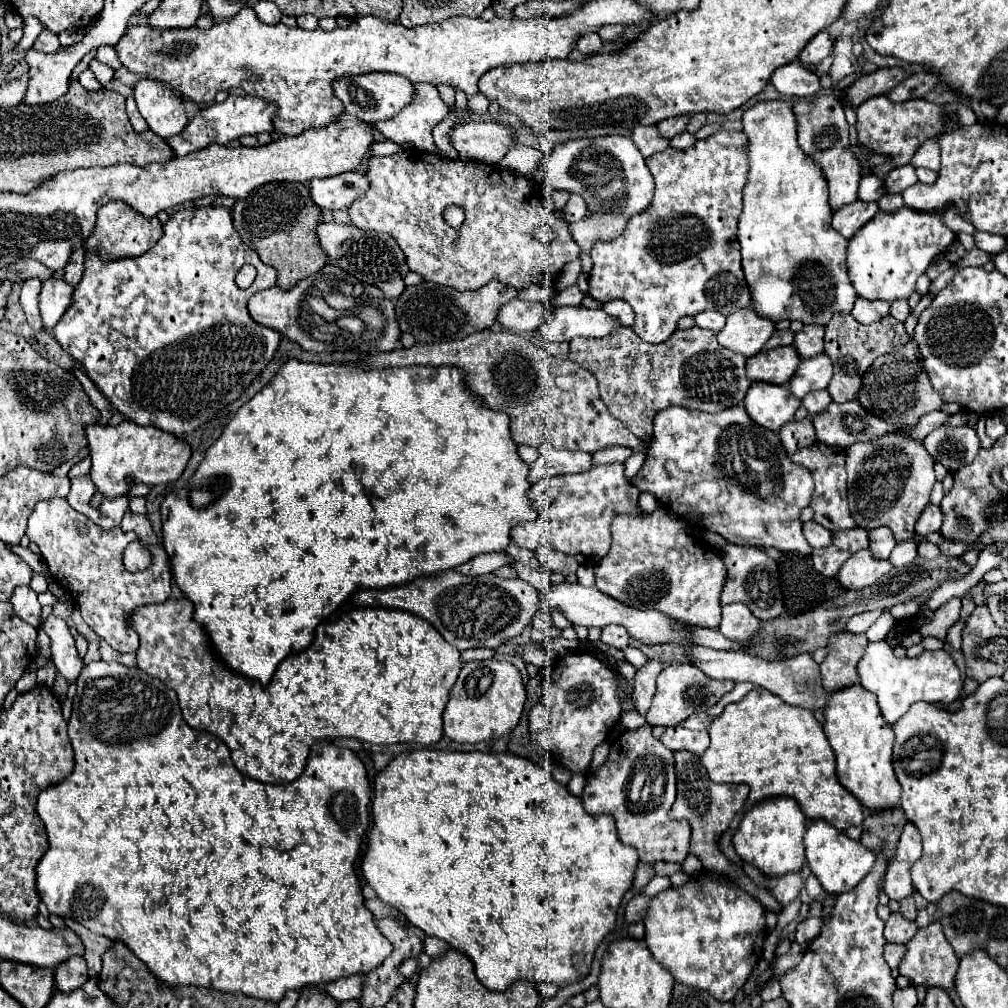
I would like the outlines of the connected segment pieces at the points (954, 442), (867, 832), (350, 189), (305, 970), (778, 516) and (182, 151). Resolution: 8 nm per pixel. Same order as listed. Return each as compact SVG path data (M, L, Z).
M941 426L923 440L923 446L931 458L943 464L949 472L967 466L981 448L979 438L971 426Z
M889 808L889 810L867 814L863 820L861 844L873 852L883 850L889 860L893 856L895 844L905 824L907 824L907 818L901 808Z
M345 172L331 178L315 178L309 182L311 198L323 210L345 210L367 192L367 176L363 172Z
M91 662L83 668L83 672L79 674L77 678L77 696L73 700L73 712L71 712L71 718L69 718L69 738L71 738L71 744L73 744L73 750L75 750L75 766L73 766L73 772L69 778L57 782L57 784L51 784L49 788L41 790L39 794L39 800L37 800L37 814L41 818L41 822L45 824L45 834L47 834L47 850L45 854L41 856L35 872L37 872L37 890L39 890L39 896L41 900L47 904L49 912L51 914L57 914L61 918L73 918L75 922L83 924L85 928L89 928L91 932L95 934L101 934L101 936L107 936L107 938L117 938L117 940L123 940L129 950L141 958L141 962L151 970L151 974L155 974L161 982L169 984L169 986L179 986L179 984L187 984L187 986L201 986L201 988L211 988L211 990L219 990L219 992L229 992L229 994L235 994L235 992L243 992L247 996L253 996L253 998L261 998L261 1000L271 1000L271 1002L279 1002L283 998L283 994L287 990L299 990L303 986L309 986L309 984L327 984L327 982L333 982L333 980L339 980L343 976L351 976L351 974L363 974L363 972L371 972L375 970L377 966L383 964L383 960L391 954L391 944L389 940L379 932L375 920L373 920L373 914L365 908L365 900L361 896L361 886L359 886L359 878L355 876L355 860L357 860L357 852L361 848L361 842L363 842L363 836L371 824L371 816L369 816L369 802L371 802L371 788L369 788L369 780L367 780L367 772L365 772L365 766L363 762L347 748L339 748L335 744L331 744L329 740L319 740L311 746L311 754L309 754L309 760L307 760L307 766L305 766L305 772L293 780L291 784L263 784L263 782L257 782L257 780L251 780L251 778L243 778L243 774L233 766L231 762L231 752L227 748L227 744L223 740L219 740L217 736L209 734L209 732L201 732L201 730L195 730L191 726L185 724L183 716L181 716L181 710L179 710L179 702L177 702L177 694L175 690L167 688L159 678L153 678L145 672L141 672L139 668L127 668L123 664L117 664L117 662Z
M671 406L663 412L659 412L653 420L653 438L649 440L649 448L647 448L647 460L643 464L643 468L631 478L631 484L637 486L641 492L649 492L653 494L661 506L667 506L669 510L673 510L675 514L687 518L689 522L693 524L699 524L703 526L705 530L713 530L717 534L721 534L723 538L727 538L727 542L731 544L747 544L747 546L773 546L777 550L783 550L783 552L799 552L799 554L811 554L811 546L807 544L807 540L803 538L803 532L801 532L801 520L799 520L799 514L801 510L809 504L811 500L811 492L813 492L813 478L809 474L807 468L803 466L795 466L795 462L791 462L791 458L787 456L781 440L779 440L779 434L777 432L771 432L759 424L755 424L747 414L745 414L745 408L741 406L733 406L733 408L727 408L723 412L717 412L717 414L707 414L707 412L699 412L699 410L687 410L687 408L681 408L681 406Z
M229 96L225 102L221 104L211 104L209 108L201 110L187 126L181 134L177 136L171 136L167 140L171 152L175 158L179 156L185 156L189 152L195 152L195 150L201 150L203 146L209 146L209 144L227 144L231 140L237 140L241 136L247 136L247 134L275 134L275 104L269 104L267 100L263 98L255 98L255 96Z

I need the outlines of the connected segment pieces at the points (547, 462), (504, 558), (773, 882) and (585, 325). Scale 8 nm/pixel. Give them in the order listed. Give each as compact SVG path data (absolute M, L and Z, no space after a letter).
M541 446L539 458L531 464L527 480L531 484L539 482L541 478L553 478L559 474L577 474L589 470L593 466L593 454L579 452L579 450L555 450Z
M497 552L497 554L481 554L481 556L477 556L477 558L473 558L473 560L465 562L465 564L461 564L461 566L457 566L455 570L457 570L459 574L481 576L481 574L493 572L493 570L505 566L505 564L511 564L511 562L513 562L513 558L511 558L509 554L505 554L505 552L501 552L501 554L499 554L499 552Z
M789 872L779 878L767 876L767 890L775 894L775 900L781 904L781 908L793 902L799 896L801 888L803 888L803 878L799 872Z
M565 306L553 308L547 322L543 322L541 336L549 342L569 342L575 336L593 336L603 338L621 328L621 322L615 316L599 310L589 310L583 306Z

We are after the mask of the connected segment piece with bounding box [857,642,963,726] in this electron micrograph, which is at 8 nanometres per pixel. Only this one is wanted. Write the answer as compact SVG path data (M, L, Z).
M871 642L867 646L865 656L859 662L859 676L861 686L869 692L873 692L879 700L879 708L887 724L895 724L913 702L943 702L951 704L959 698L963 682L961 674L955 666L955 660L949 652L937 650L937 652L923 652L917 658L897 658L893 654L893 648L887 642Z

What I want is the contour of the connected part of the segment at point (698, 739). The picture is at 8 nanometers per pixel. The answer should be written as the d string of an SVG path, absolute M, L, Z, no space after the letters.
M673 726L665 730L661 742L669 750L689 750L695 754L703 754L709 746L709 734L707 730L687 730L683 726Z

